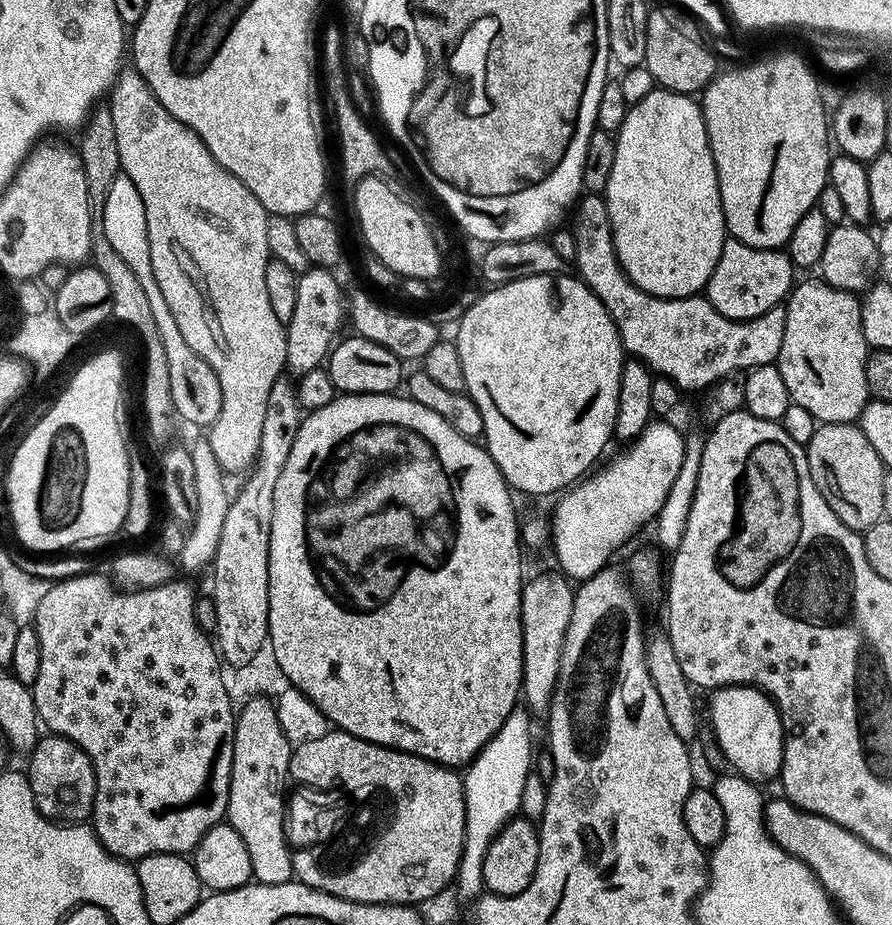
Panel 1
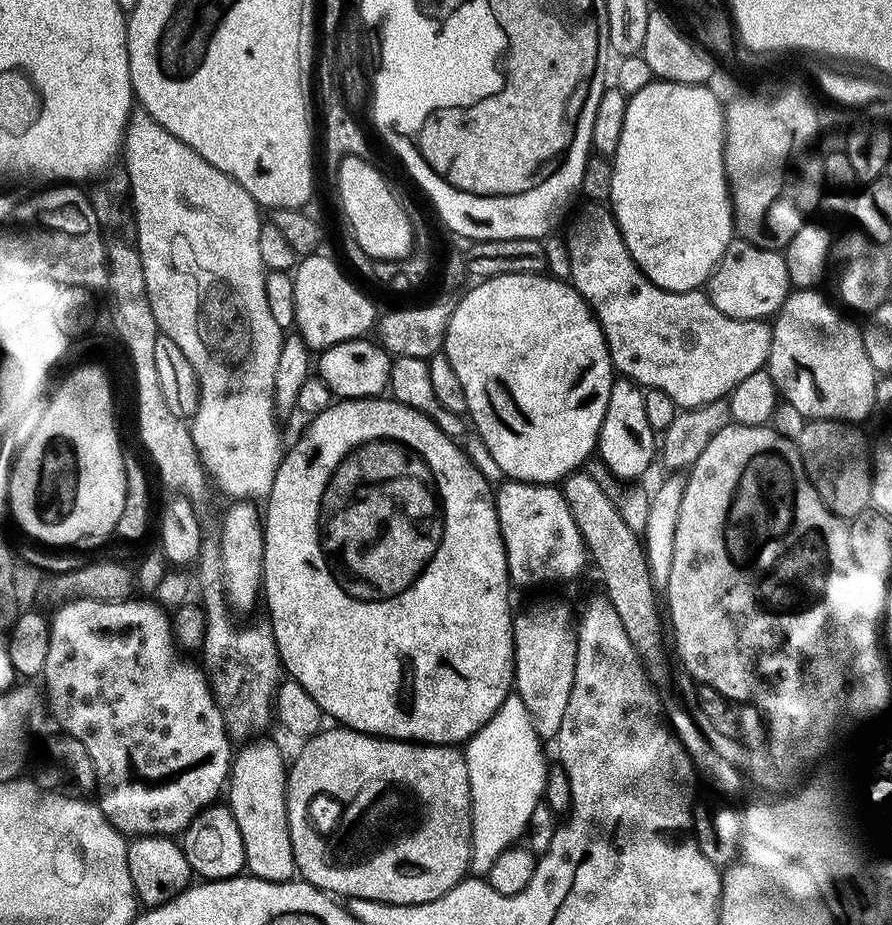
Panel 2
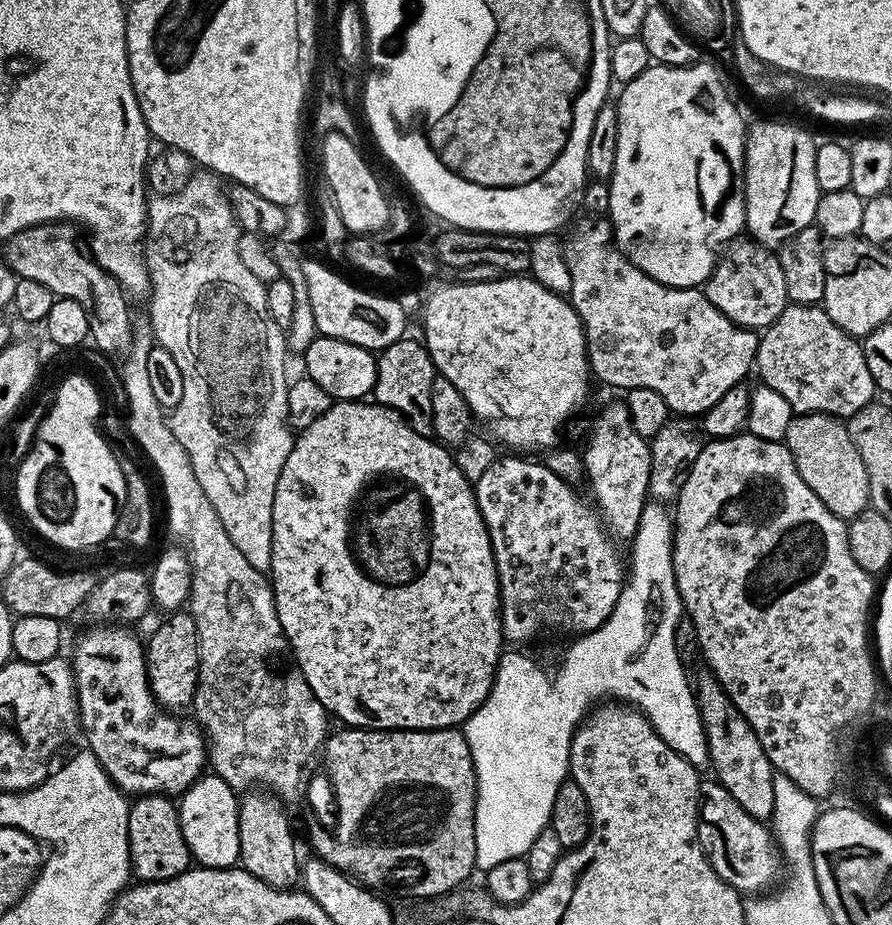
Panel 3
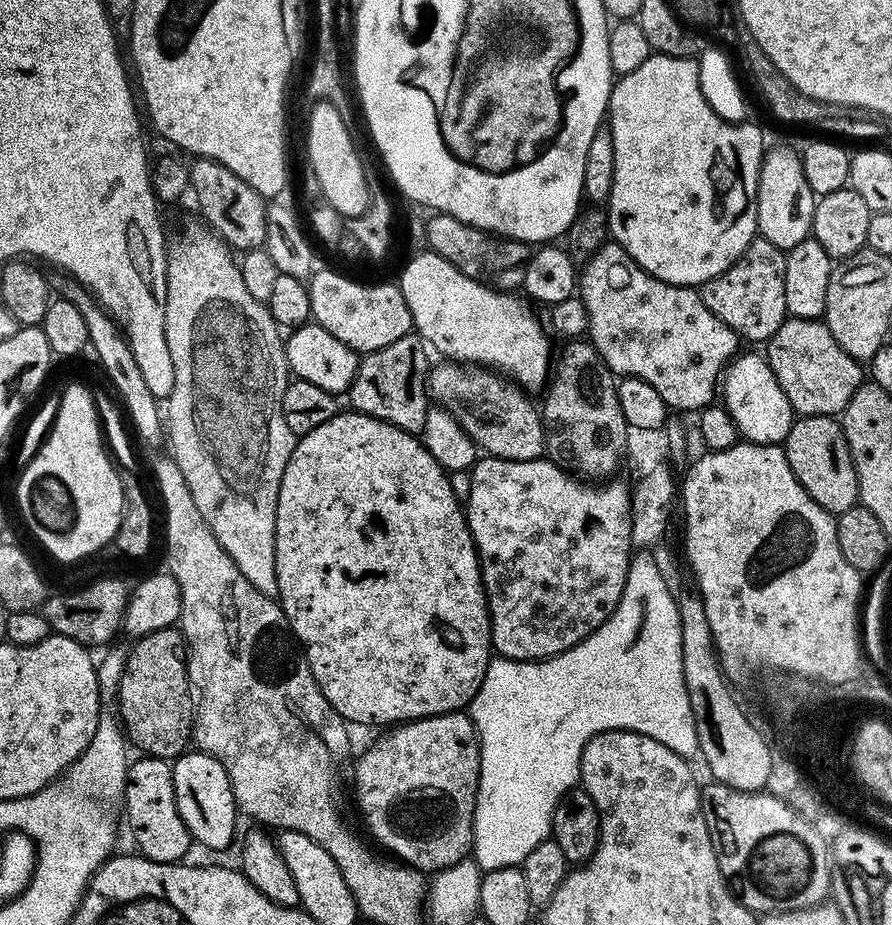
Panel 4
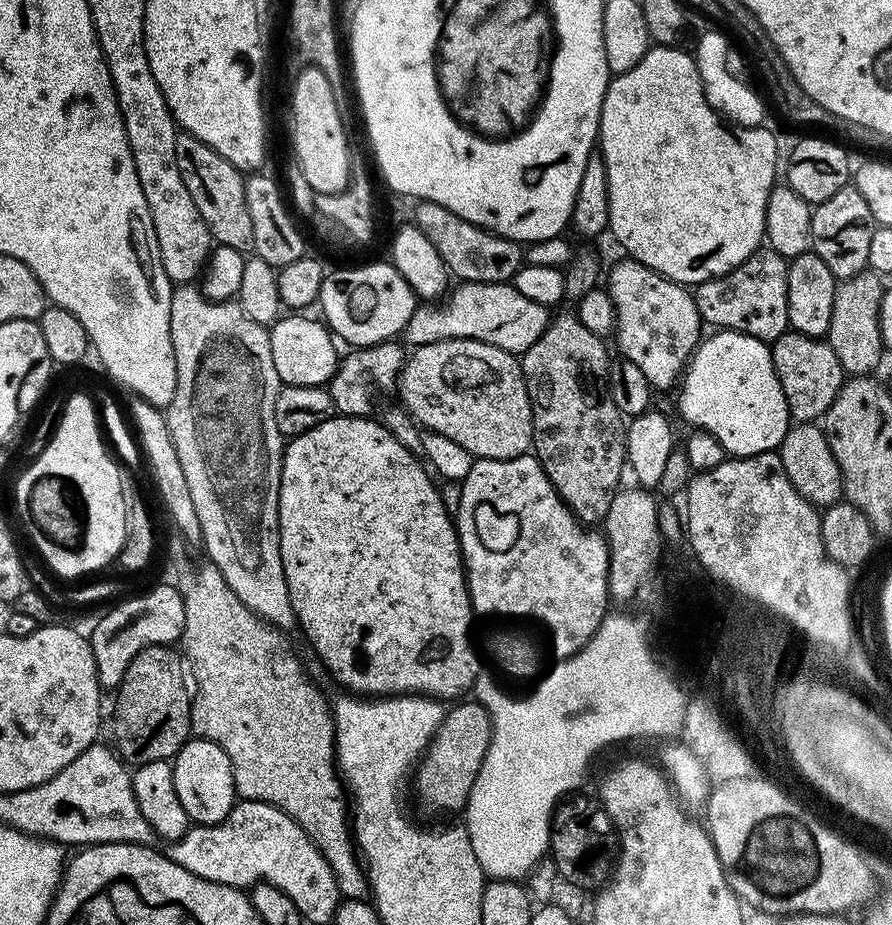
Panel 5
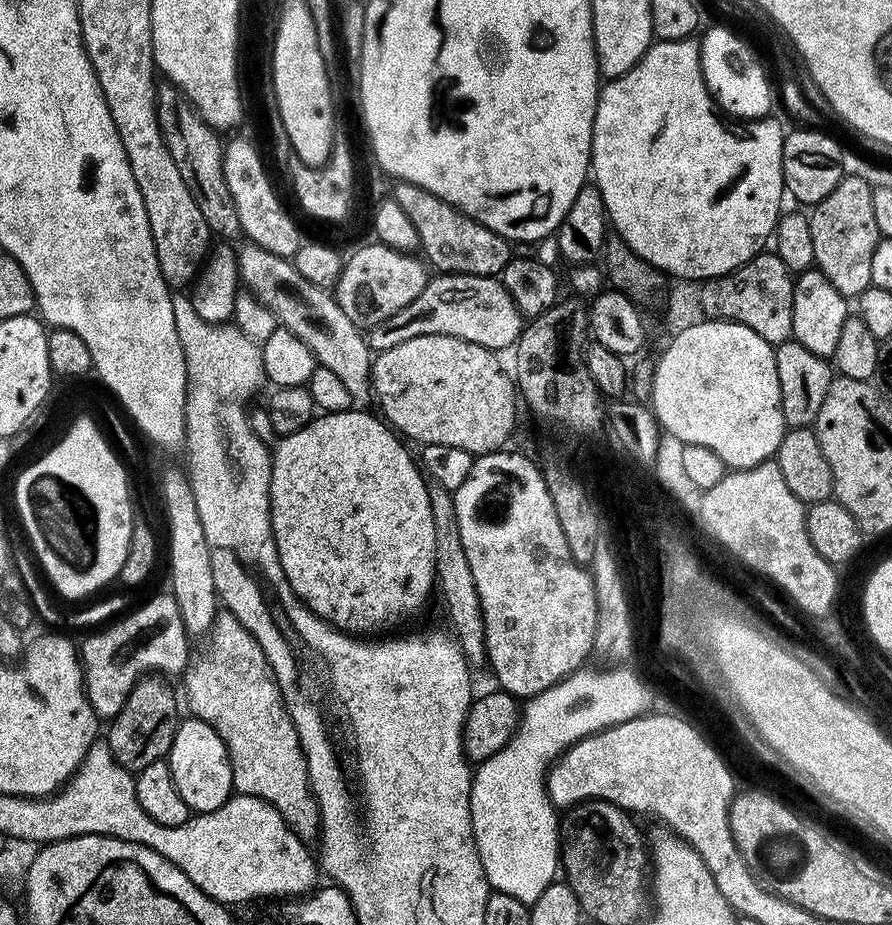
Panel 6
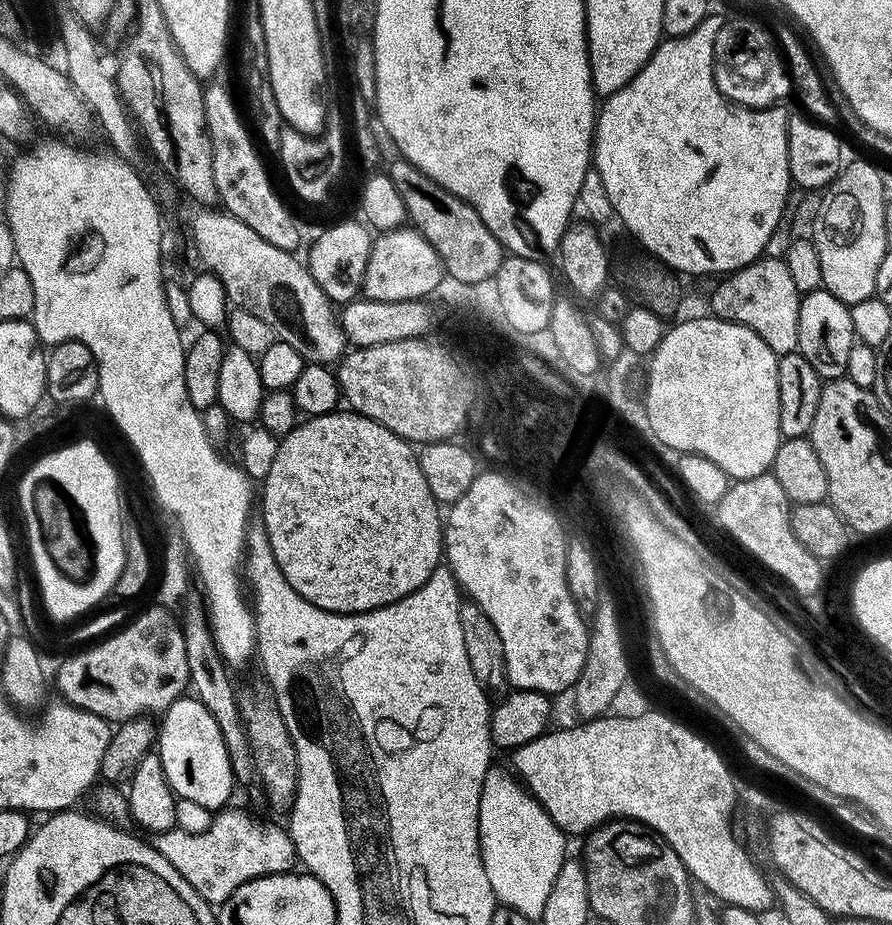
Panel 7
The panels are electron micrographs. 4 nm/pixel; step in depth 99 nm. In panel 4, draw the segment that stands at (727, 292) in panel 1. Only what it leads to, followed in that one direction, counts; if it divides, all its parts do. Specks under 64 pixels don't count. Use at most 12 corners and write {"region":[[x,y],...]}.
{"region":[[754,238],[699,285],[741,341],[788,316],[785,249]]}

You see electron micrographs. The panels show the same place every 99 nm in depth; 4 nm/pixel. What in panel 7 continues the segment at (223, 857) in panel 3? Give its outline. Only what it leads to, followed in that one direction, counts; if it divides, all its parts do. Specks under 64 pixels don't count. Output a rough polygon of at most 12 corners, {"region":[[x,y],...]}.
{"region":[[185,694],[162,713],[173,792],[223,809],[234,779],[222,730]]}

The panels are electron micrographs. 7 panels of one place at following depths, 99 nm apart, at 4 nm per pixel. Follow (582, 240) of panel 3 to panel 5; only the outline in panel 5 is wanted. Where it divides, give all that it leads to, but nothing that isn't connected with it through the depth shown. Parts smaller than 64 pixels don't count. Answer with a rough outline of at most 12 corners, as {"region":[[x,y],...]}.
{"region":[[642,262],[606,272],[619,355],[653,389],[702,339],[696,297]]}

